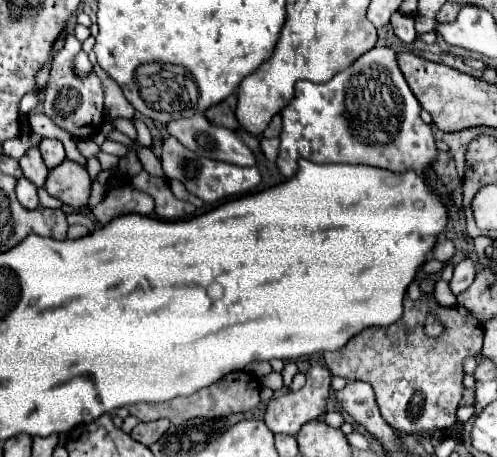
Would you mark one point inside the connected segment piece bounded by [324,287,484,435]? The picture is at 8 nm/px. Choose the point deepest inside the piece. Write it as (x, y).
(417, 379)

